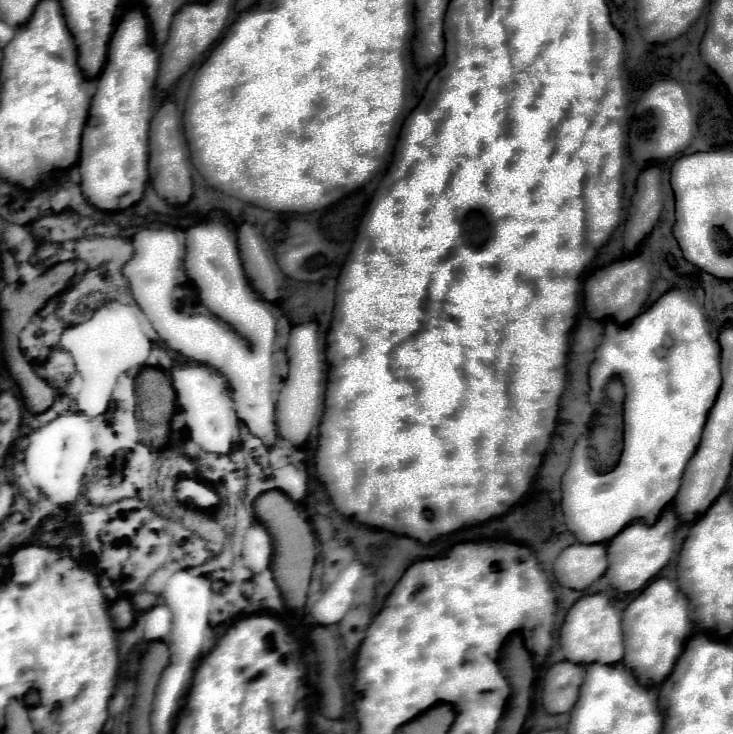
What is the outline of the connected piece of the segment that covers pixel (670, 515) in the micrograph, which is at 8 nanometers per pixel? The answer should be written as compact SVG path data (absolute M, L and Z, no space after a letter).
M666 508L654 526L648 526L646 522L636 520L630 526L626 526L614 540L610 540L606 576L618 598L626 598L628 594L644 588L644 584L648 584L654 576L658 576L658 572L668 564L672 556L672 544L674 544L672 534L676 526L678 526L678 520L674 510Z

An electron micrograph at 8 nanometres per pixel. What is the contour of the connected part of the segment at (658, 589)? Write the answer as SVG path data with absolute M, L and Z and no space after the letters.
M656 578L650 582L624 610L622 626L626 648L622 664L628 664L628 668L636 672L640 684L660 684L666 680L672 672L672 664L676 664L688 636L692 634L688 600L680 592L678 582L668 578Z

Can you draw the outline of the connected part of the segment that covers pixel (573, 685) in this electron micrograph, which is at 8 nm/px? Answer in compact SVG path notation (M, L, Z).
M558 662L550 666L542 688L542 706L548 714L566 714L578 700L580 684L584 680L584 666L572 662Z

